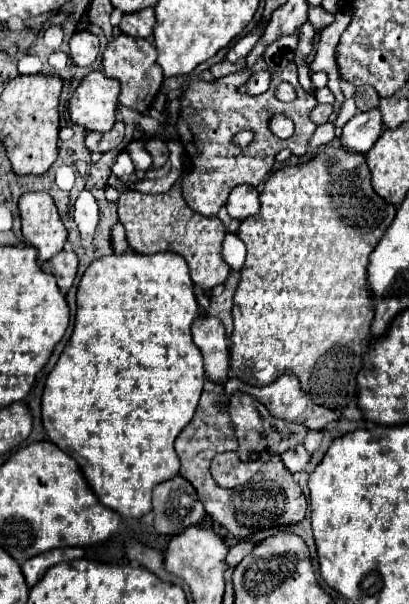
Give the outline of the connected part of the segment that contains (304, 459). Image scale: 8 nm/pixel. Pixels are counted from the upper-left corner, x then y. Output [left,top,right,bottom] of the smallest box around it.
[282,445,312,473]

